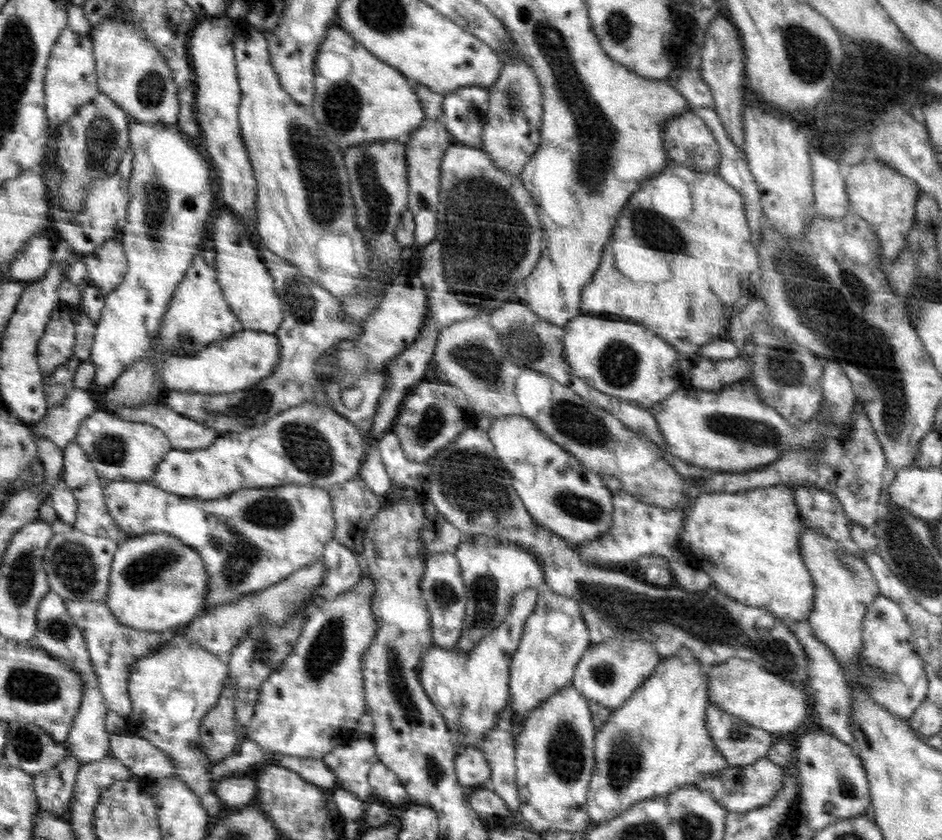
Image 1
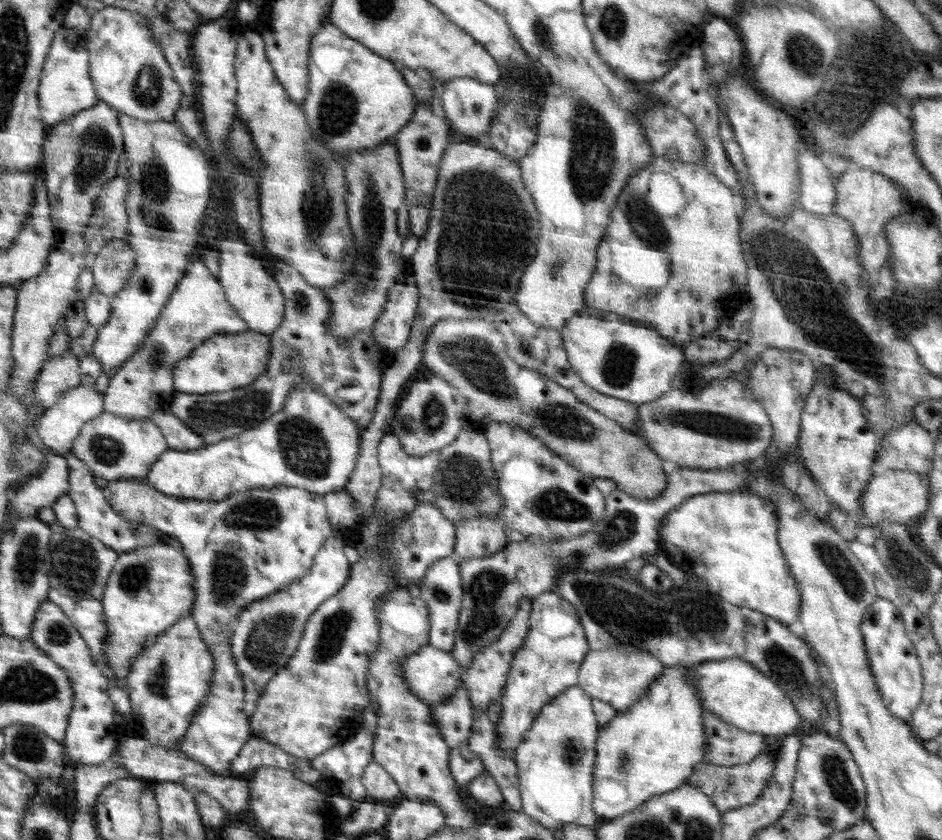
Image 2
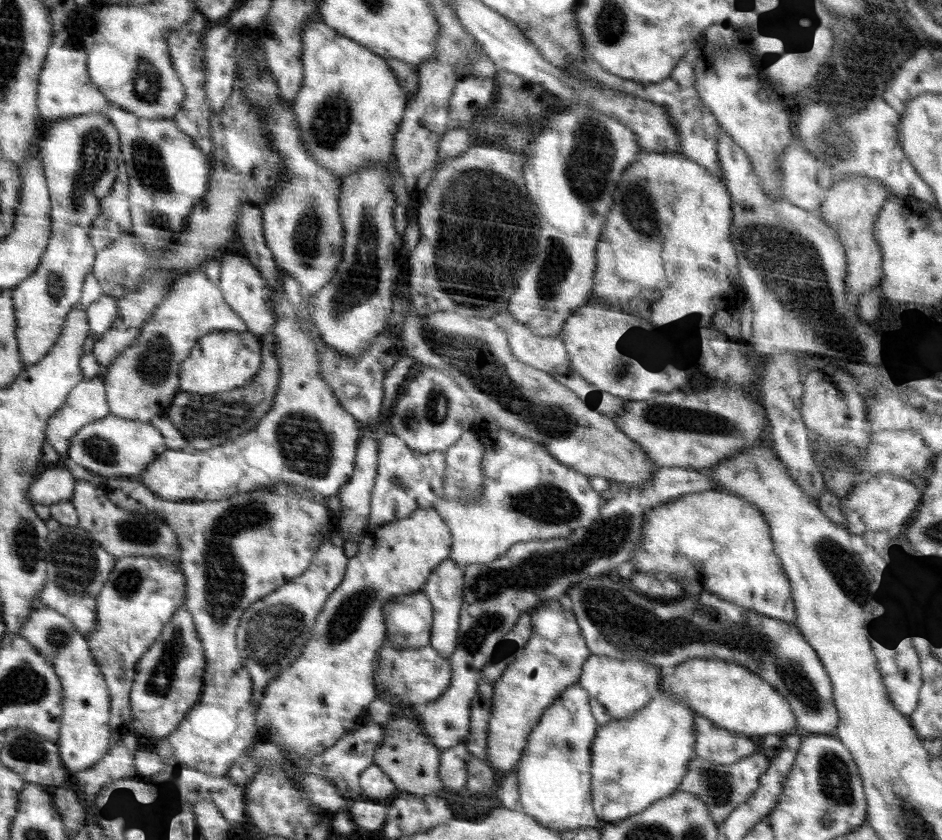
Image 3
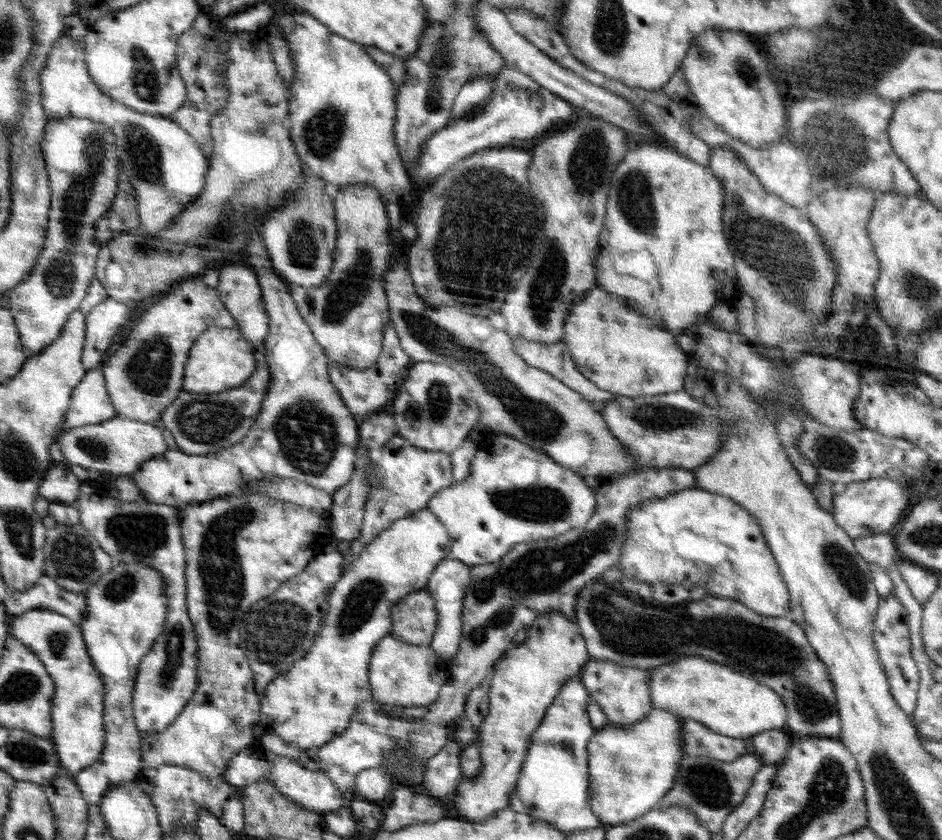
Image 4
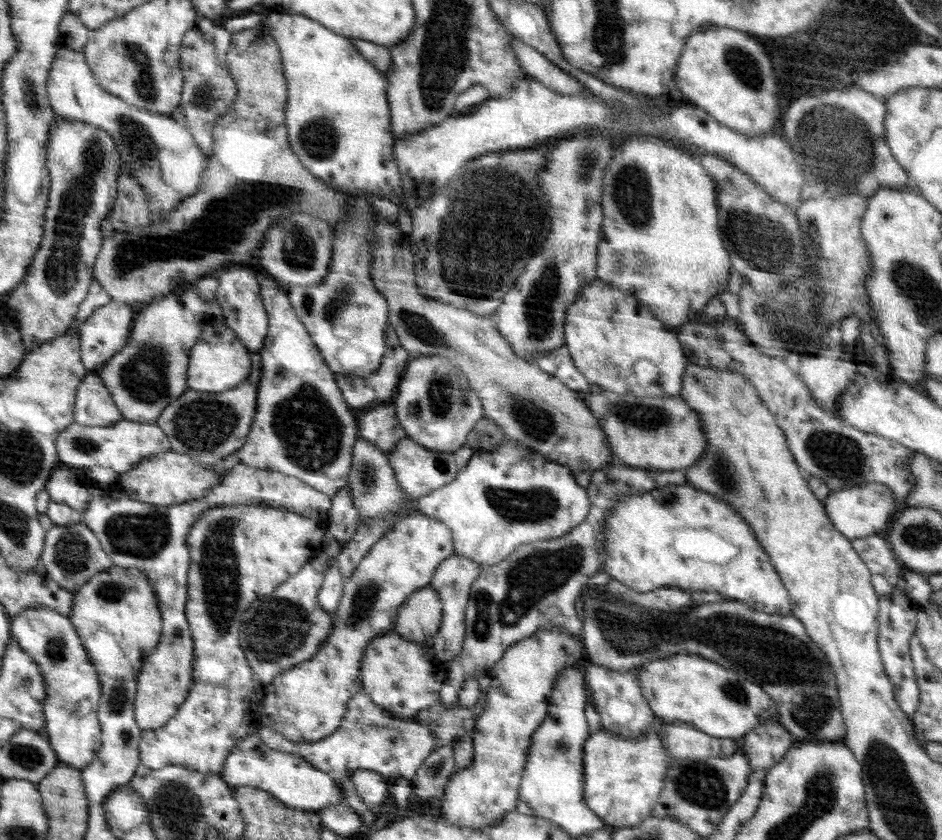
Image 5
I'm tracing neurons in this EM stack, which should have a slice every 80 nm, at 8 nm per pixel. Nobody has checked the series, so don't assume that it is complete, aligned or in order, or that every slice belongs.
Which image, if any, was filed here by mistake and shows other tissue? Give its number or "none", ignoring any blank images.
none

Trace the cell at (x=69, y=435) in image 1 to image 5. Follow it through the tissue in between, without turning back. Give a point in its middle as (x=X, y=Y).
(x=95, y=405)

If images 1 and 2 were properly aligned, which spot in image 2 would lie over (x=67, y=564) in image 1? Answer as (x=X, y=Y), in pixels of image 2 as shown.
(x=68, y=565)

